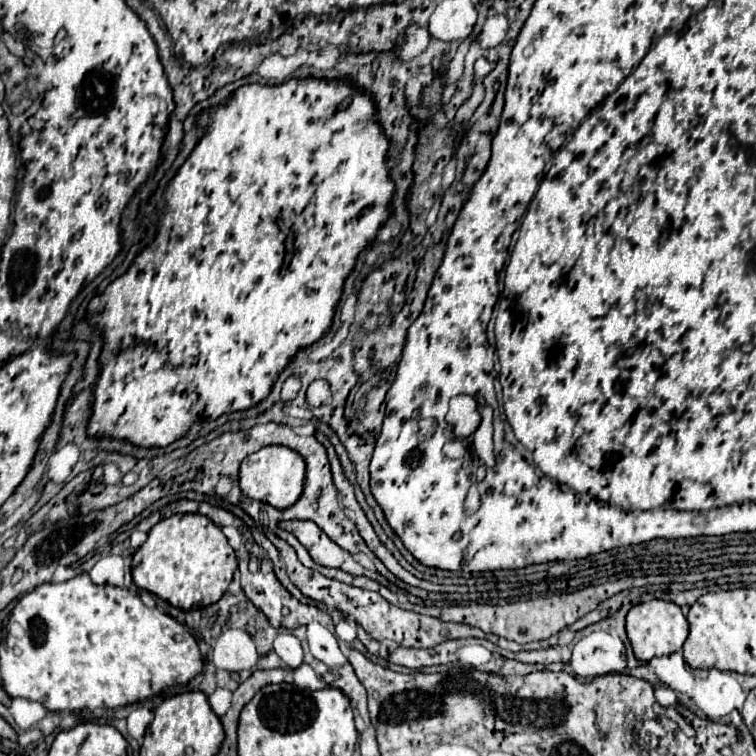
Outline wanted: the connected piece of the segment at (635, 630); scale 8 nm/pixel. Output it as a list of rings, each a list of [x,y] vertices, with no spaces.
[[[653,599],[631,607],[631,611],[627,613],[627,637],[639,661],[649,661],[653,657],[663,657],[681,651],[687,635],[689,635],[689,623],[681,613],[681,607],[677,607],[671,601]]]

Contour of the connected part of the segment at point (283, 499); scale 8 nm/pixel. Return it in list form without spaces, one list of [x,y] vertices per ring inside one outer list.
[[[283,445],[263,447],[257,453],[243,459],[241,469],[239,469],[239,485],[241,485],[243,495],[247,495],[249,499],[267,503],[283,511],[299,501],[303,493],[303,485],[305,485],[305,467],[307,467],[305,459],[289,447],[283,447]]]

